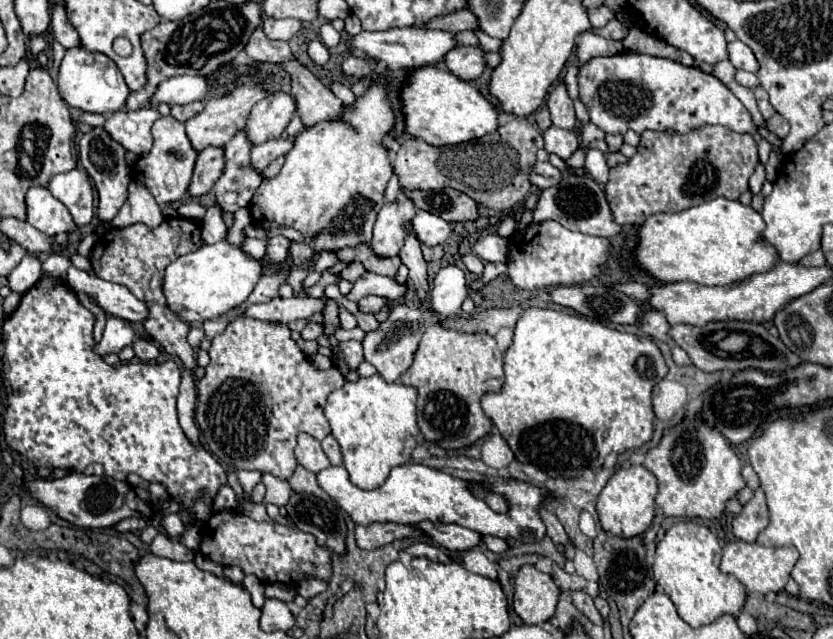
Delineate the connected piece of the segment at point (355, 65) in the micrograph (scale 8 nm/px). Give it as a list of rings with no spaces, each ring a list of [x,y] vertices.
[[[348,56],[348,58],[344,58],[344,62],[342,62],[342,74],[344,74],[344,76],[364,78],[364,76],[368,76],[368,74],[372,72],[374,66],[376,66],[376,62],[370,60],[370,58],[362,60],[362,58],[356,58],[356,56]]]

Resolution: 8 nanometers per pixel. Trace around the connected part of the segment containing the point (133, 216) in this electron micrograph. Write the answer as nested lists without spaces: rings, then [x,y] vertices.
[[[132,180],[128,186],[128,200],[122,204],[116,218],[110,222],[114,228],[124,228],[136,222],[146,224],[148,228],[156,228],[164,220],[160,206],[154,196],[144,188],[144,184]]]

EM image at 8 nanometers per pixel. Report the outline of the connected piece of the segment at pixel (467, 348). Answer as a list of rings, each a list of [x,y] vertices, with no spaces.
[[[432,320],[422,334],[414,364],[402,374],[402,382],[418,388],[418,428],[428,442],[452,450],[470,446],[486,436],[492,428],[490,418],[480,408],[480,398],[486,392],[498,392],[504,384],[504,354],[496,340],[486,334],[466,334],[446,328],[440,320]]]

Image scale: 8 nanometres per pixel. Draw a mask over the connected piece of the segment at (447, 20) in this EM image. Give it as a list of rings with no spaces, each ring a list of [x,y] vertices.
[[[468,10],[450,12],[448,16],[436,16],[424,24],[424,28],[432,30],[446,30],[446,32],[462,32],[462,30],[478,30],[478,20]]]

